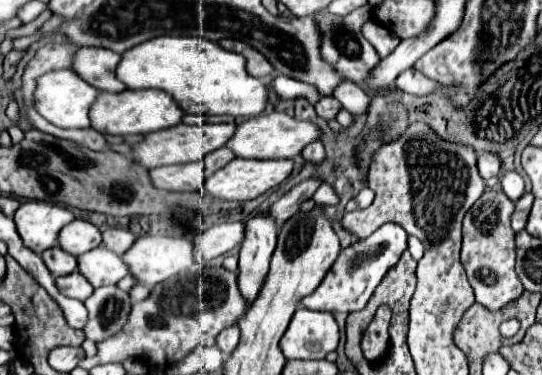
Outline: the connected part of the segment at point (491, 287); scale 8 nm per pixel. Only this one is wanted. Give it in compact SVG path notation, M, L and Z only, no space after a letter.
M485 191L481 199L467 211L463 219L463 247L461 263L467 271L469 283L475 291L475 299L491 311L501 309L509 301L523 293L523 285L515 275L515 231L509 217L513 213L513 201L503 191Z

